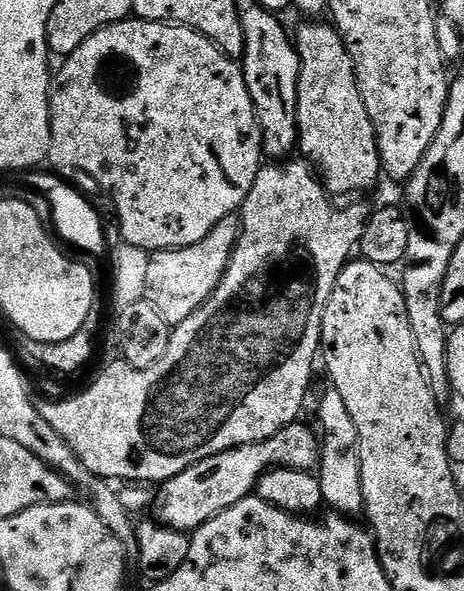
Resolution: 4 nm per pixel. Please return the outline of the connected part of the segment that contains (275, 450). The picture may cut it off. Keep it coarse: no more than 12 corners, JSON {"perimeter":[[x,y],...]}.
{"perimeter":[[300,420],[159,483],[151,517],[195,532],[249,497],[265,470],[315,471]]}

